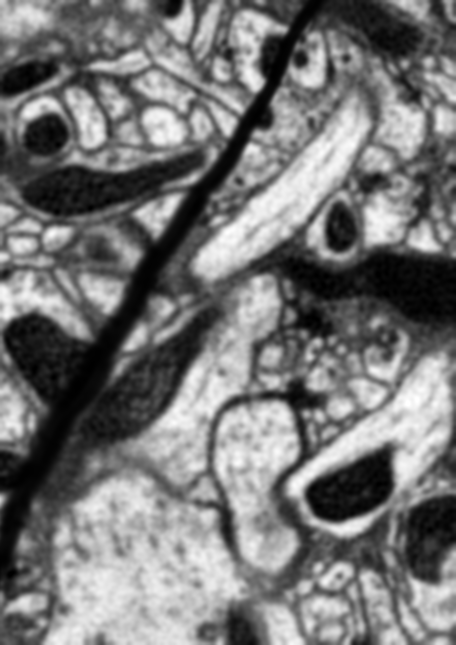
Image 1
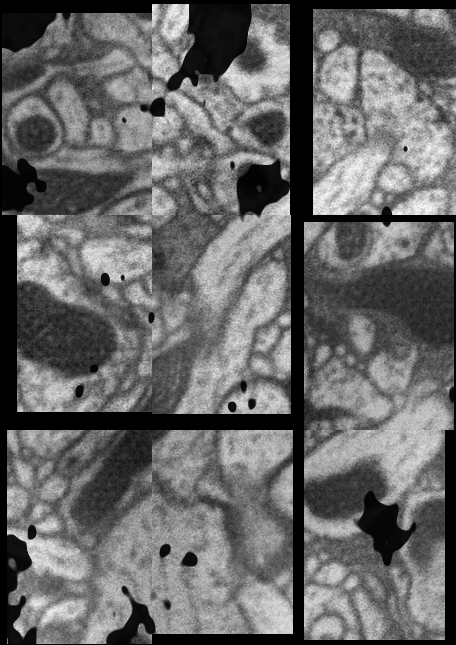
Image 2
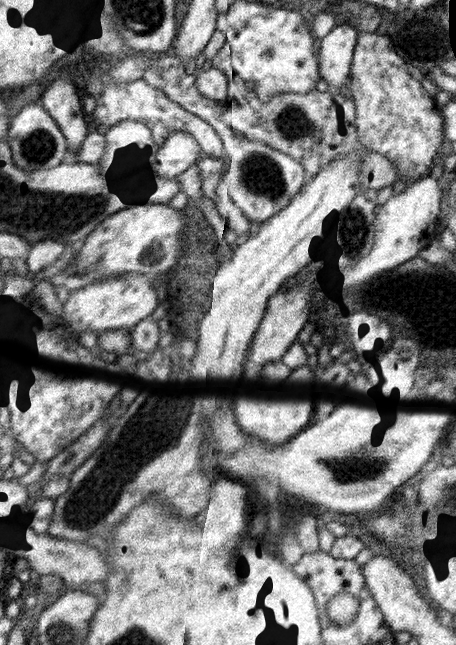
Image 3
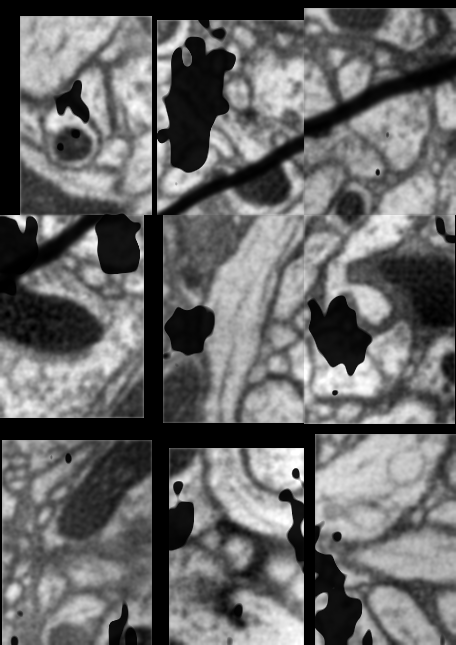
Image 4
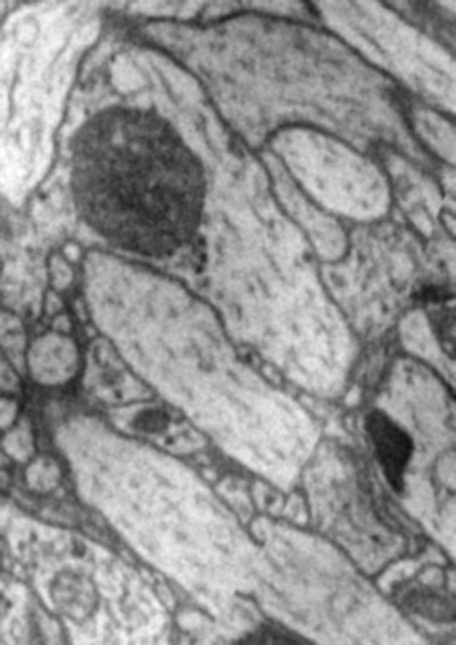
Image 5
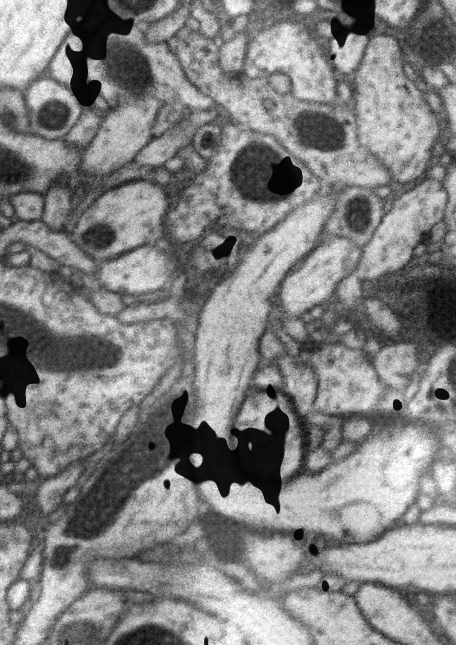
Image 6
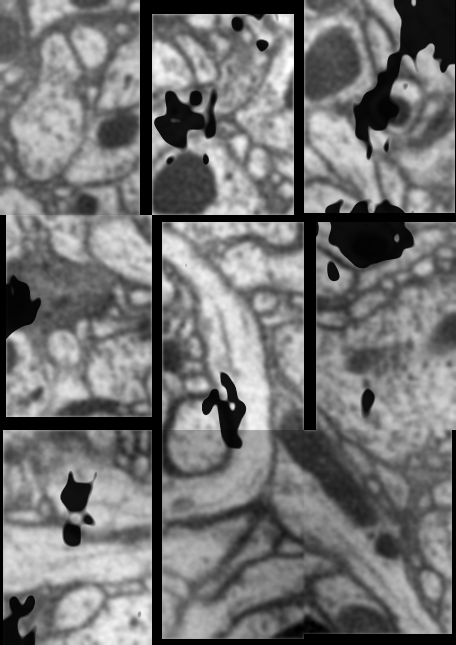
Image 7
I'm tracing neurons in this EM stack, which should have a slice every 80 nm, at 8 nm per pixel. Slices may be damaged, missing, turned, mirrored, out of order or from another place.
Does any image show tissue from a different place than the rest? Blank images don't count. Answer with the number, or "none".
5

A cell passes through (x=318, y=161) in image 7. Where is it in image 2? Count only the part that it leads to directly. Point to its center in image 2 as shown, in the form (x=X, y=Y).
(x=166, y=126)

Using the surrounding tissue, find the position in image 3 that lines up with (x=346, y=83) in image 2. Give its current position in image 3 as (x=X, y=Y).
(x=337, y=69)

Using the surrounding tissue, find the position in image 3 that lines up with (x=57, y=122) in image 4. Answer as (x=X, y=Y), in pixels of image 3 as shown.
(x=31, y=125)

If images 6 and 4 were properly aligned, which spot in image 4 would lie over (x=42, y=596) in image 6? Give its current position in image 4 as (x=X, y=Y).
(x=39, y=597)

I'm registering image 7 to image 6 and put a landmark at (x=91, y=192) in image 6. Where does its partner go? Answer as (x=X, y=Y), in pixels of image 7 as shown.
(x=363, y=190)

